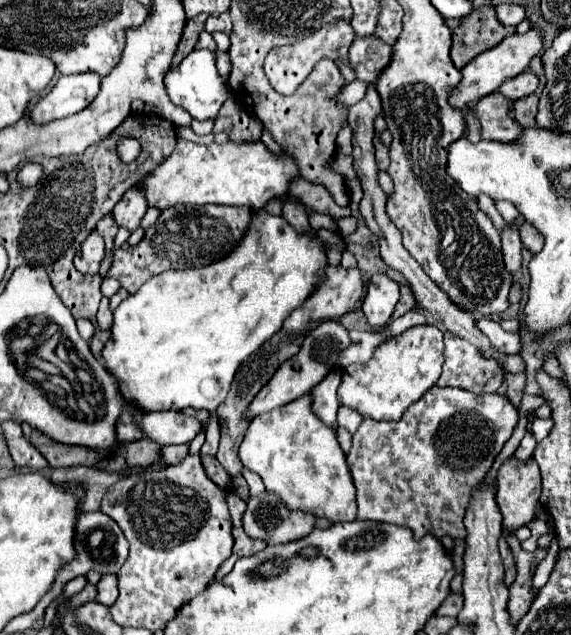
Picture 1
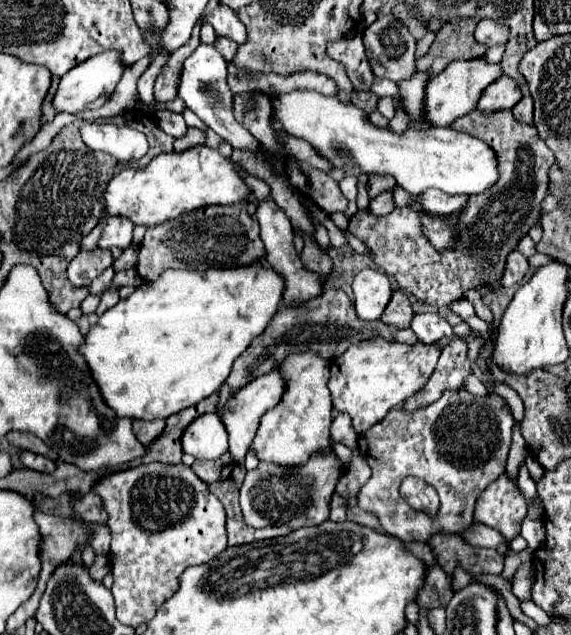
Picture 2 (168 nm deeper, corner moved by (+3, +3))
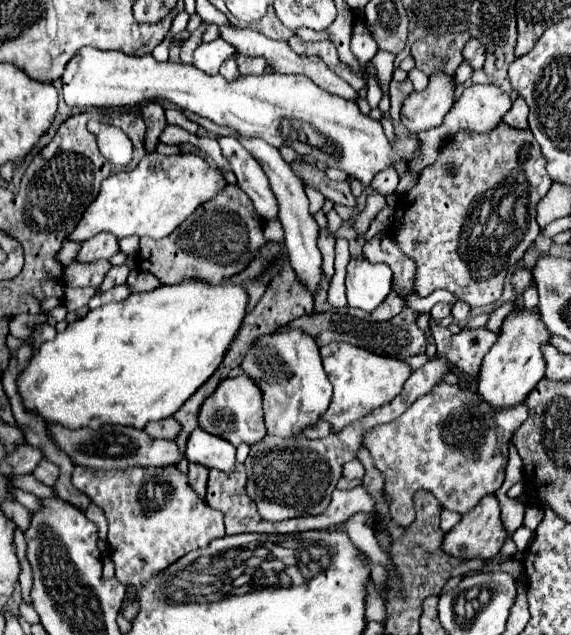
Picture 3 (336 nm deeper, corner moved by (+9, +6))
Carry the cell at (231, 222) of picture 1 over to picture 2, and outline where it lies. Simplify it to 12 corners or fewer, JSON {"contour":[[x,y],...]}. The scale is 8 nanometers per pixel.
{"contour":[[253,203],[211,205],[147,229],[137,273],[263,259]]}

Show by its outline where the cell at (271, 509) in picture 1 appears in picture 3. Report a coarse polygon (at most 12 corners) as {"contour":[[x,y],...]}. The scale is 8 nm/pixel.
{"contour":[[429,360],[391,404],[321,440],[265,436],[247,492],[271,522],[321,514],[371,428],[447,372]]}

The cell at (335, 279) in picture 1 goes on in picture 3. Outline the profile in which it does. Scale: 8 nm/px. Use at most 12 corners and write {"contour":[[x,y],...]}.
{"contour":[[237,142],[219,146],[253,200],[273,220],[279,206],[261,164]]}

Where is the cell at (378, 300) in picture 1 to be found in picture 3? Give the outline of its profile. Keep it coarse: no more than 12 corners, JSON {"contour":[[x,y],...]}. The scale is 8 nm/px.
{"contour":[[351,256],[347,304],[373,312],[391,292],[391,268]]}

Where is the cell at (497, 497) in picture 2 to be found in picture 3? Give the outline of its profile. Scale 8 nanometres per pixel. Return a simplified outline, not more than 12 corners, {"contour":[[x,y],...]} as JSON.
{"contour":[[485,496],[445,534],[443,552],[493,560],[507,532]]}

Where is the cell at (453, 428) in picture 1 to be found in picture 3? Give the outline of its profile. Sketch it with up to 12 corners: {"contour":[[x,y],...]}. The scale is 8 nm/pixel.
{"contour":[[439,384],[365,446],[399,526],[417,490],[465,514],[529,408]]}

